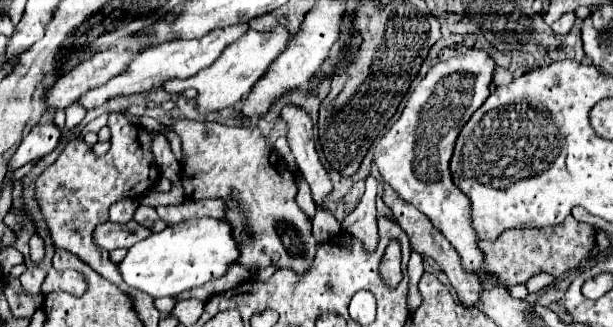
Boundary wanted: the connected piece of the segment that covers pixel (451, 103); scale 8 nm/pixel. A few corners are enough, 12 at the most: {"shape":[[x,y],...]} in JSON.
{"shape":[[486,50],[438,62],[380,138],[382,180],[480,282],[458,132],[490,96]]}

